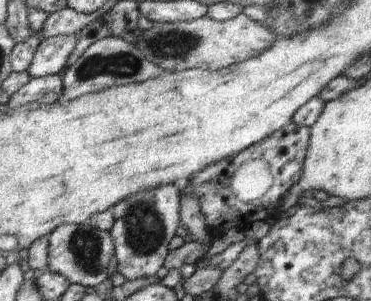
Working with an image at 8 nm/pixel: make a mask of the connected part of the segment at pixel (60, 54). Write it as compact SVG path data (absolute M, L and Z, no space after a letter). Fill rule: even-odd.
M78 34L43 39L27 72L33 78L62 74L78 43Z

